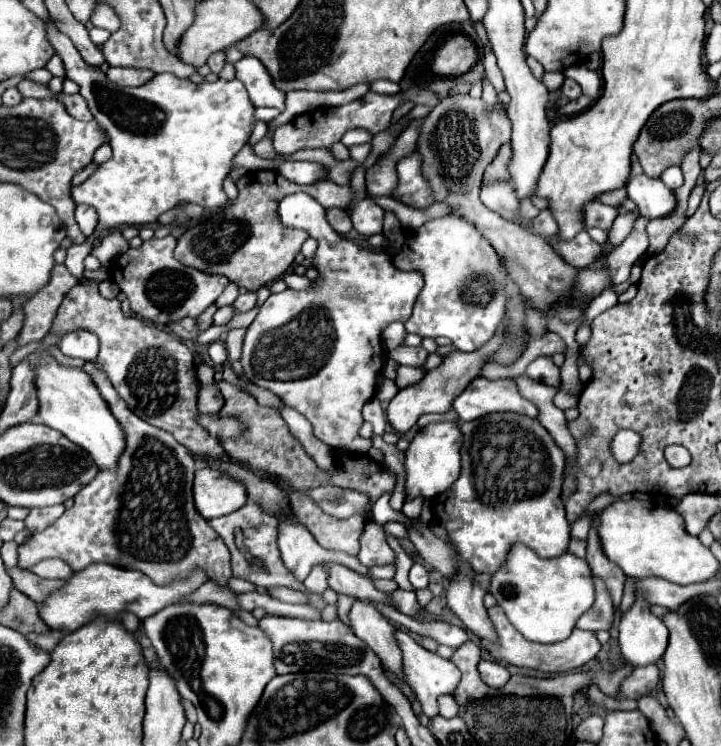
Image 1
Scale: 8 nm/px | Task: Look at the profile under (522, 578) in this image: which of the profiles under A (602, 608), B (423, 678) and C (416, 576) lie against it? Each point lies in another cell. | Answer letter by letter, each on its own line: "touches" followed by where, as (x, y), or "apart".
A: touches (591, 605)
B: apart
C: apart

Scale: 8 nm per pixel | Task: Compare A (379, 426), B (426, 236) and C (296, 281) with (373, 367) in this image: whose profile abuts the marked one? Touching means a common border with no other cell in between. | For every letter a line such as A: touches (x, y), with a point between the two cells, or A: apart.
A: touches (362, 408)
B: touches (414, 271)
C: touches (303, 289)

